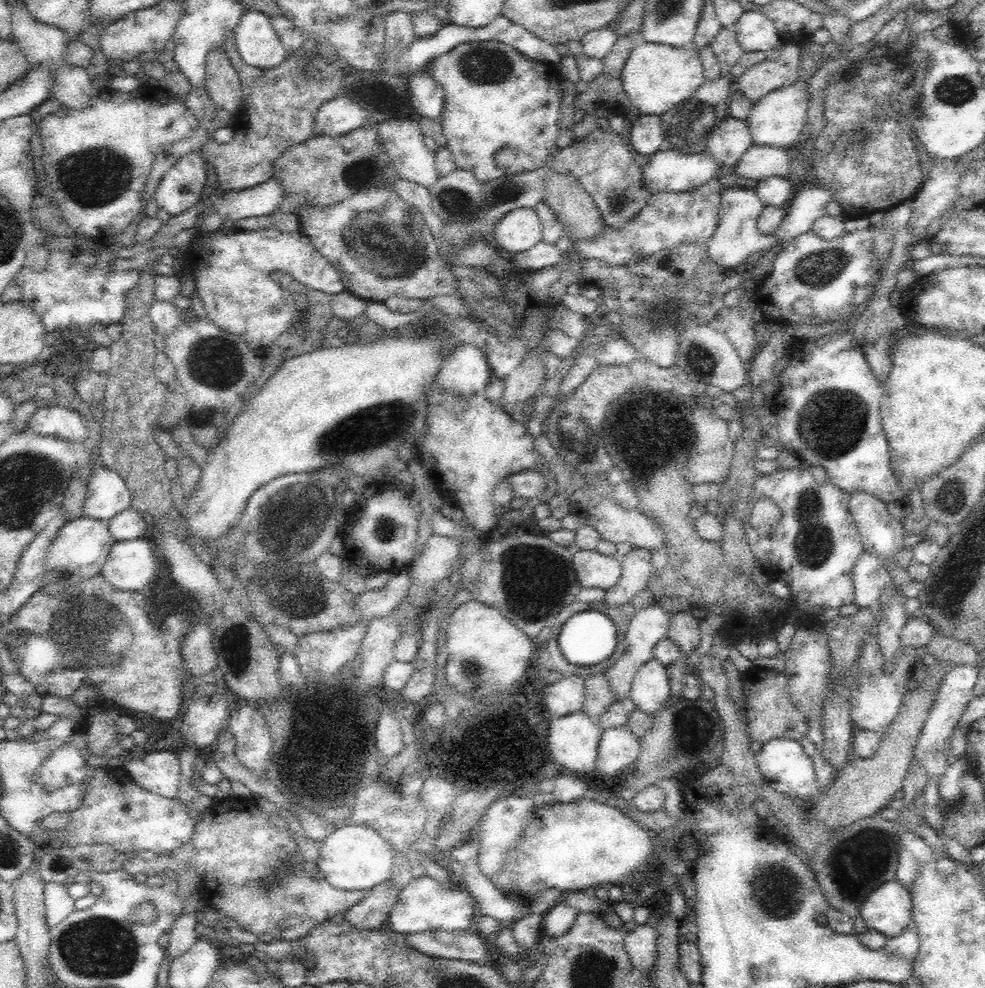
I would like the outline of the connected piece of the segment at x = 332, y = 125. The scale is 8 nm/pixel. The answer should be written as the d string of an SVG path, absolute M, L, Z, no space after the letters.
M340 96L340 98L328 100L328 102L325 102L316 111L315 127L319 134L325 134L326 136L331 134L346 134L346 132L350 132L350 130L356 130L356 128L366 125L362 124L364 118L366 118L366 110L364 110L364 108L360 108L356 102Z

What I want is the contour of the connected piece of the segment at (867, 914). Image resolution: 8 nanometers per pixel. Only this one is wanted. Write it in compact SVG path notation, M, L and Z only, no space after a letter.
M896 879L888 880L873 890L860 915L870 930L887 938L898 936L913 922L911 892Z

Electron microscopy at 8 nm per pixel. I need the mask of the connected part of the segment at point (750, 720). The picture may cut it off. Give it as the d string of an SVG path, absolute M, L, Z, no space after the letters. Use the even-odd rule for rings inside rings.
M766 670L766 672L758 672L754 678L756 680L752 680L754 684L750 688L746 688L744 684L744 696L746 696L744 708L750 740L761 744L780 737L798 741L803 734L807 733L810 726L807 716L795 707L788 694L786 675L782 671ZM760 674L762 678L758 678Z

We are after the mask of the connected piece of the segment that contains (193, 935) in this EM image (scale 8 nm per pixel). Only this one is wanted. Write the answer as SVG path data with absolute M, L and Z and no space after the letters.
M196 912L182 913L170 927L169 945L165 954L170 958L182 956L201 936L196 931Z

